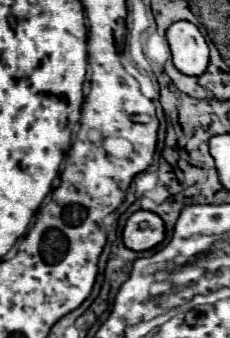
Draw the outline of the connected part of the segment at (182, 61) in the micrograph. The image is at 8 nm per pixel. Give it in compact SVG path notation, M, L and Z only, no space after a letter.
M178 21L168 29L166 37L176 69L184 75L200 77L208 67L210 49L198 27L188 21Z

